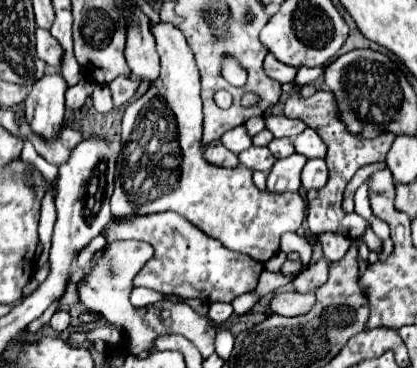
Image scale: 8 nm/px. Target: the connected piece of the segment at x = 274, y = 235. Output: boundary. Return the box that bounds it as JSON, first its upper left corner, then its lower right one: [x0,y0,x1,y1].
[111,24,305,264]

